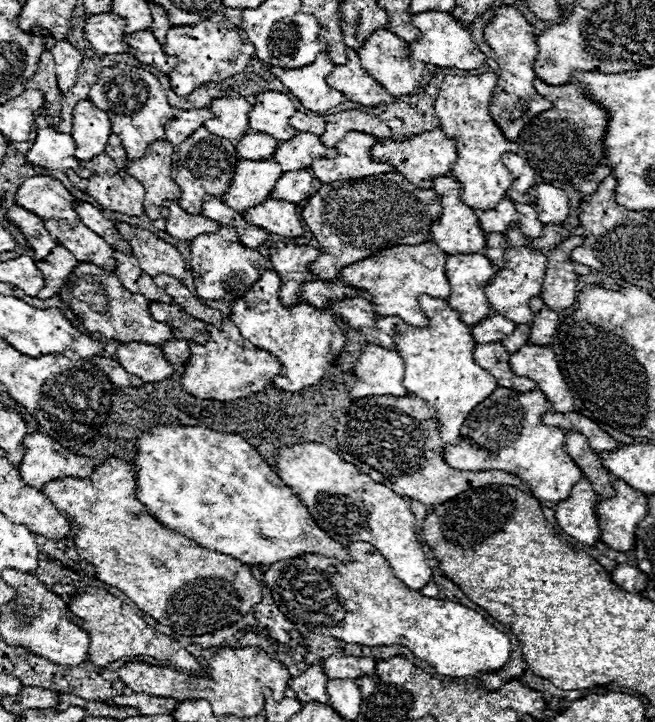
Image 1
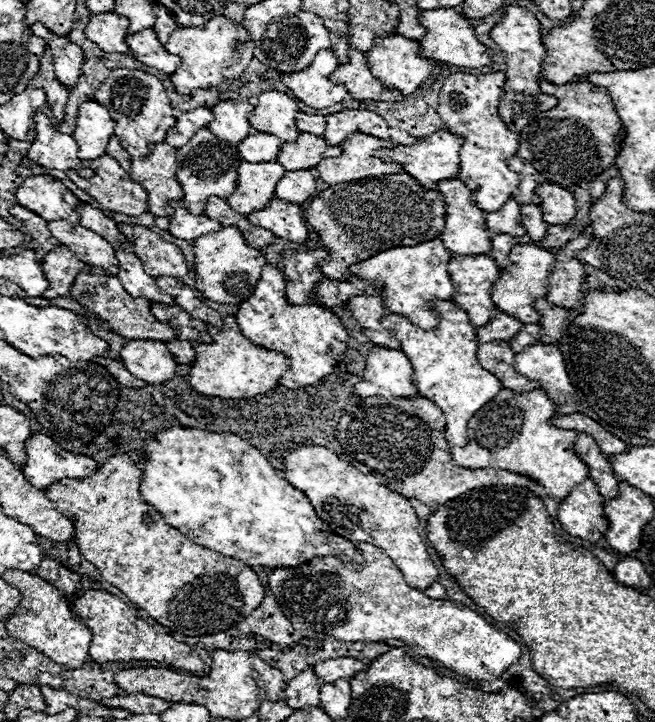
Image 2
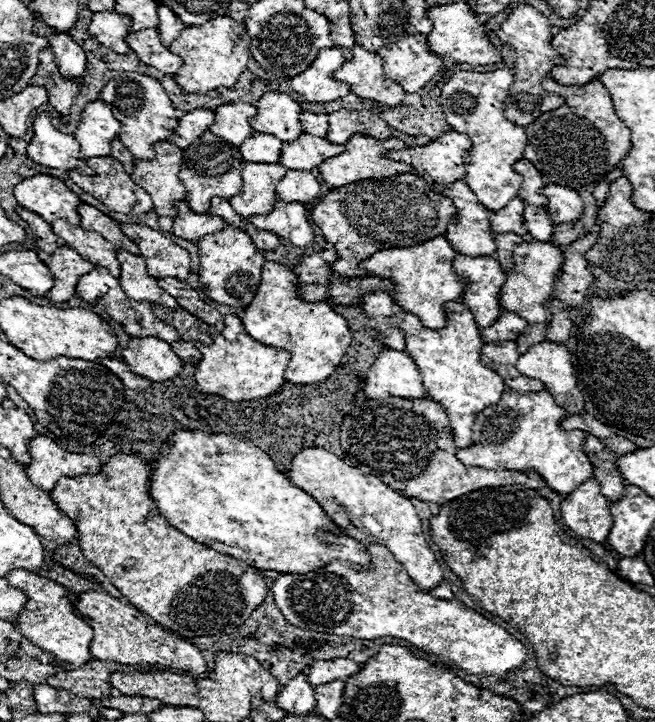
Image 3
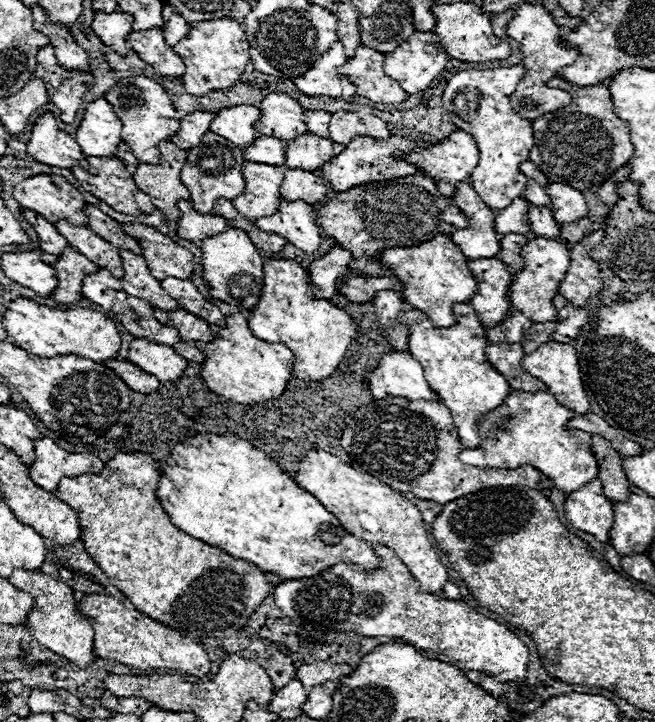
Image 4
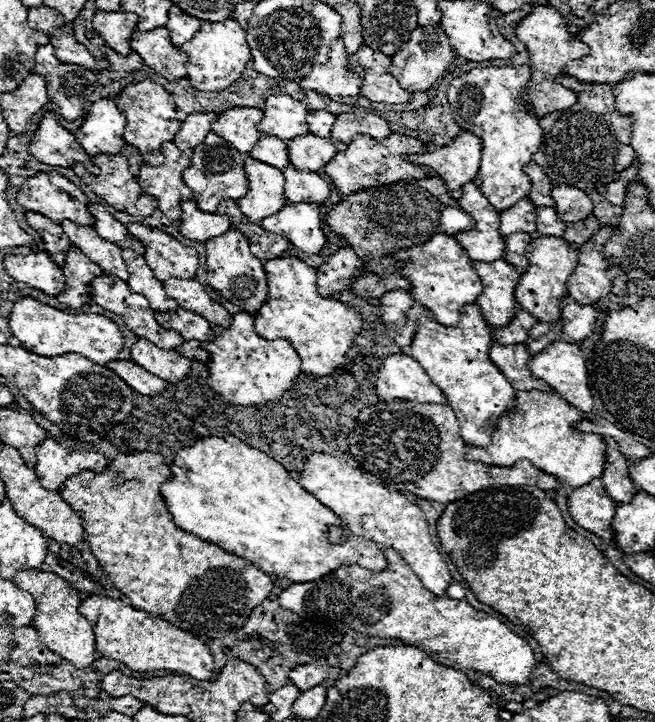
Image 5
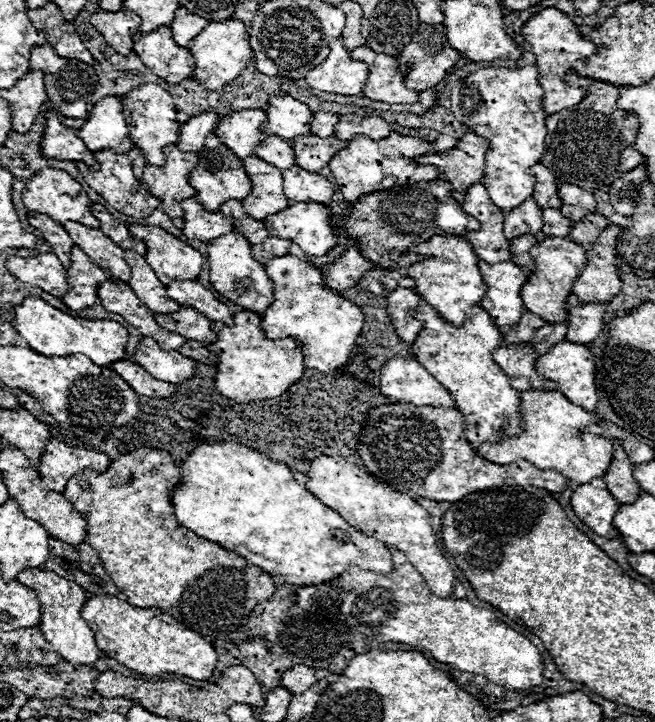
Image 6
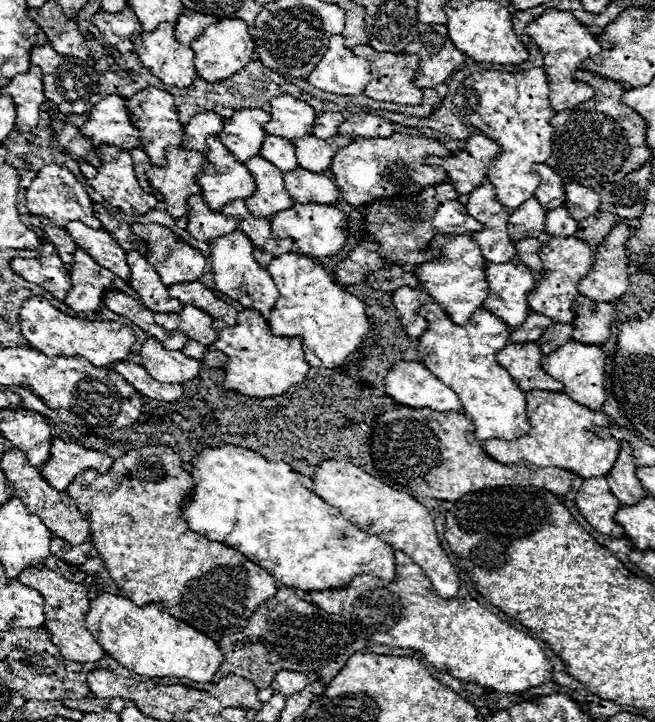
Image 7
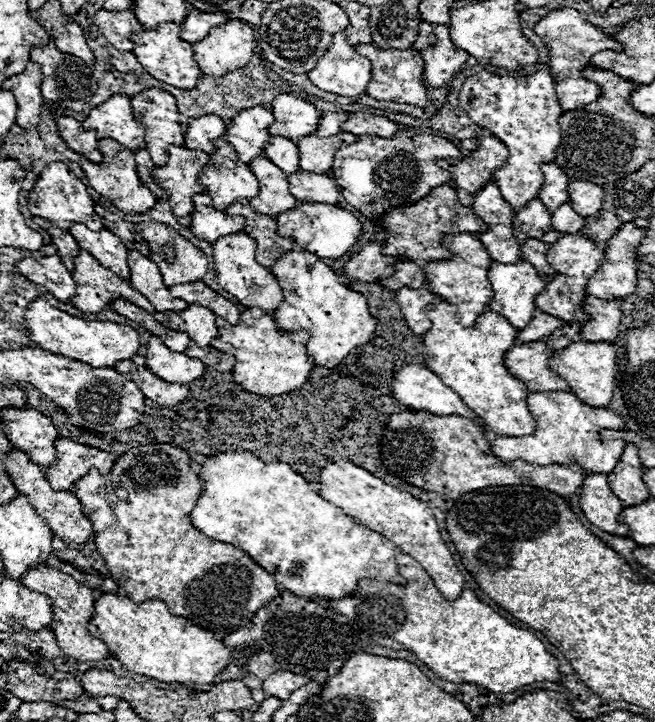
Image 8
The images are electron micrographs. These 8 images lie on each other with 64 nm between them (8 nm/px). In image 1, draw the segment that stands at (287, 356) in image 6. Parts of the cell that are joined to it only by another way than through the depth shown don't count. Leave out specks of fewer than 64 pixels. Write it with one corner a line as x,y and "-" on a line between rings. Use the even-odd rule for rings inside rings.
224,318
222,330
218,335
211,337
210,342
202,344
190,344
190,360
184,366
184,374
180,378
180,384
184,392
202,398
202,400
236,400
244,398
254,392
262,392
266,386
272,384
272,378
280,372
282,364
278,358
252,342
244,340
236,328
236,324
230,318

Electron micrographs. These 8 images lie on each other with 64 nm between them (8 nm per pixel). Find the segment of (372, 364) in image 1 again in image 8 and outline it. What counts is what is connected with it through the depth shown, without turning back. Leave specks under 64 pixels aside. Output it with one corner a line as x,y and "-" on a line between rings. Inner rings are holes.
420,364
402,366
392,378
392,392
400,404
412,410
428,410
440,416
458,414
480,424
480,418
470,412
462,398
452,392
434,372

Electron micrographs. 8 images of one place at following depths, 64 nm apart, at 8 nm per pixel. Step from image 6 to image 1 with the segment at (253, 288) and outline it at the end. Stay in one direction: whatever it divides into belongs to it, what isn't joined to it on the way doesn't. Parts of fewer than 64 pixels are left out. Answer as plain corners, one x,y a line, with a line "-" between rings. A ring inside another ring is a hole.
220,226
218,232
210,236
198,236
190,242
190,270
194,274
196,296
204,300
226,300
234,302
244,296
252,284
262,276
262,272
270,268
270,262
256,250
244,248
236,244
236,230
228,226

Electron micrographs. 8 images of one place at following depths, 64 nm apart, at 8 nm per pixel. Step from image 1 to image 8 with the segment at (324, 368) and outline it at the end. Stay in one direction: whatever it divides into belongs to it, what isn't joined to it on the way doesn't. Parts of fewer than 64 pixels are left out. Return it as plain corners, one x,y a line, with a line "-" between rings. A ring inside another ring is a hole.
292,250
280,256
280,260
276,260
268,270
272,270
284,292
284,302
272,312
272,318
280,330
310,332
306,354
316,366
334,368
354,348
370,342
376,332
376,318
370,316
366,298
340,284
338,274
320,262
320,258
304,250

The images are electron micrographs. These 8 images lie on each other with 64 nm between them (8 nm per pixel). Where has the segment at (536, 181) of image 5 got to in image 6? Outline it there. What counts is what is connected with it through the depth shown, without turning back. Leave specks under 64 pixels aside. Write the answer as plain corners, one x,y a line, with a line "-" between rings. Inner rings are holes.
534,164
532,168
528,168
528,172
536,178
534,192
532,192
532,198
536,200
536,204
540,208
560,208
560,198
556,196
558,182
552,180
548,168
544,168
542,164

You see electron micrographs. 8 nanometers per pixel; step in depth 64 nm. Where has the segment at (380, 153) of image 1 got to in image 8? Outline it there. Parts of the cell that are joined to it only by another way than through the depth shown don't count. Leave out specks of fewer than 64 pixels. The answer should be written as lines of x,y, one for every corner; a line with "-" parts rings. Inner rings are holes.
494,136
478,138
478,146
464,160
436,160
436,164
452,174
456,190
464,194
478,192
484,184
492,182
492,172
508,158
508,148

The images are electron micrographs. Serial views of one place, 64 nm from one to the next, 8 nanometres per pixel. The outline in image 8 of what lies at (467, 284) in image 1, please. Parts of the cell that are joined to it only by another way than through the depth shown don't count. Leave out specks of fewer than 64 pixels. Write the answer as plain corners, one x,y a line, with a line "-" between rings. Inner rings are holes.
520,260
518,264
492,264
488,268
488,280
492,284
494,296
488,302
488,308
500,316
504,316
514,328
524,328
528,324
528,320
532,320
536,306
534,306
534,298
544,290
546,280
544,276
540,276
540,272
536,272
528,262

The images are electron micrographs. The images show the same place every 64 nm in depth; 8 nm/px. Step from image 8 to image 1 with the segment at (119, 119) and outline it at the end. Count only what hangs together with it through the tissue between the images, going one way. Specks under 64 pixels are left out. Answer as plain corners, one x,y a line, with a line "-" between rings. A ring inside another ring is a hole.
82,100
74,108
72,138
76,140
74,156
78,160
92,160
104,152
108,136
112,134
106,112
96,108
90,100

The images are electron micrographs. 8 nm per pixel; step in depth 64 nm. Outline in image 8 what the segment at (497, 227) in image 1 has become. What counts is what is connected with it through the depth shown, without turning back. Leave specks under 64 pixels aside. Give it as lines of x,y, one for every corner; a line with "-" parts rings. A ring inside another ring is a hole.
530,200
528,204
524,204
524,208
520,208
514,216
512,222
512,230
518,242
524,242
528,238
542,238
546,232
550,232
550,216
552,212
548,212
544,208
544,204
540,204
540,200

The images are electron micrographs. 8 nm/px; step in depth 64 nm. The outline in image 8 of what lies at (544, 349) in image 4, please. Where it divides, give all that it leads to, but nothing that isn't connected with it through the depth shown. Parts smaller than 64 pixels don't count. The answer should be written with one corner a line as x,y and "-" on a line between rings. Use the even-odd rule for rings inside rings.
572,342
566,348
558,350
550,358
550,368
568,382
570,392
576,394
584,404
600,408
606,406
613,397
616,388
616,380
620,372
620,354
616,351
612,342

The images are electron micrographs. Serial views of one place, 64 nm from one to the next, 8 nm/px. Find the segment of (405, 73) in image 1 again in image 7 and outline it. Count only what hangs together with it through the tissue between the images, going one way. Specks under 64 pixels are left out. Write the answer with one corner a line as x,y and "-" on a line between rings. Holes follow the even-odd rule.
420,22
418,26
422,26
422,34
418,40
408,44
404,54
414,54
420,58
414,84
418,88
434,88
450,78
450,74
464,62
464,54
448,40
448,30
444,24

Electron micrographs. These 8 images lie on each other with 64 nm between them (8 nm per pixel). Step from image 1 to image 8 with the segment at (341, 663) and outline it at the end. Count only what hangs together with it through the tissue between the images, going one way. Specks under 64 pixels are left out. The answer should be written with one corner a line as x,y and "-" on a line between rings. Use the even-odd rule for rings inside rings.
280,670
280,672
276,672
276,674
272,674
272,676
268,676
264,680
262,690
266,692
266,696
276,696
280,700
288,700
288,696
294,690
306,686
308,682
310,682
308,676
300,676
300,674
292,674
292,672

